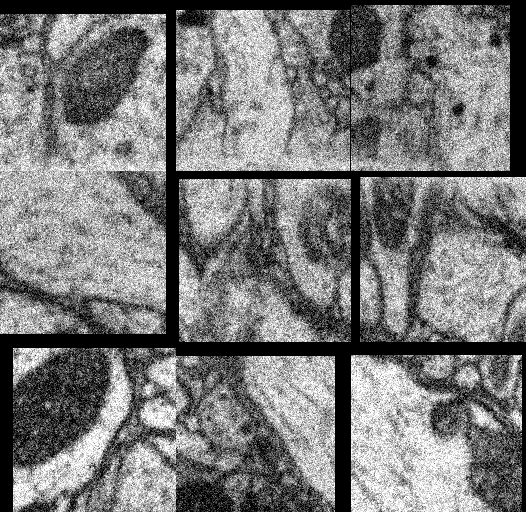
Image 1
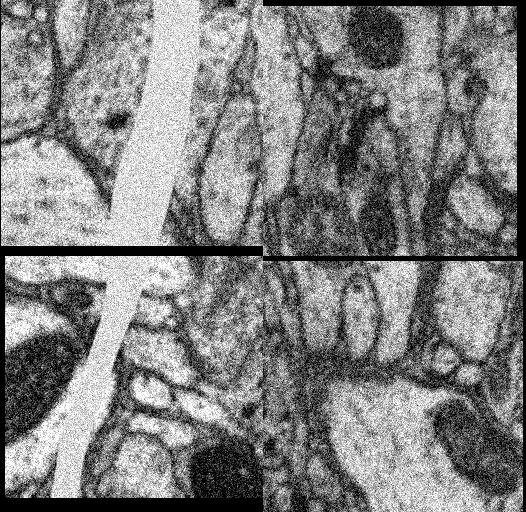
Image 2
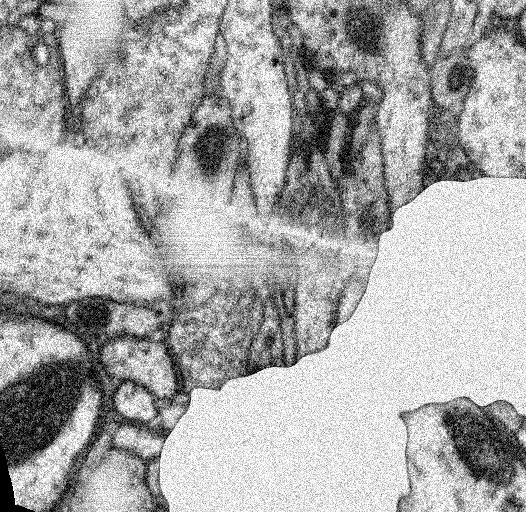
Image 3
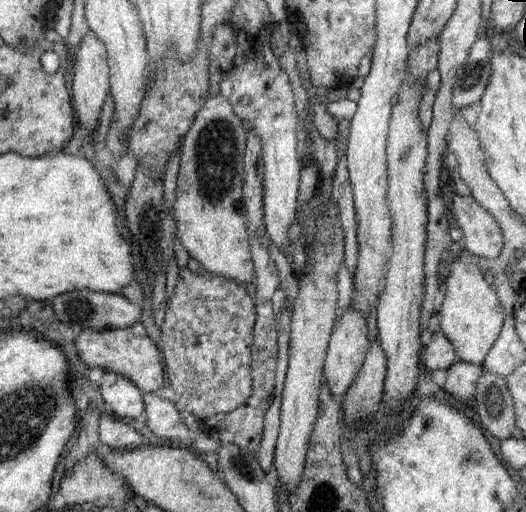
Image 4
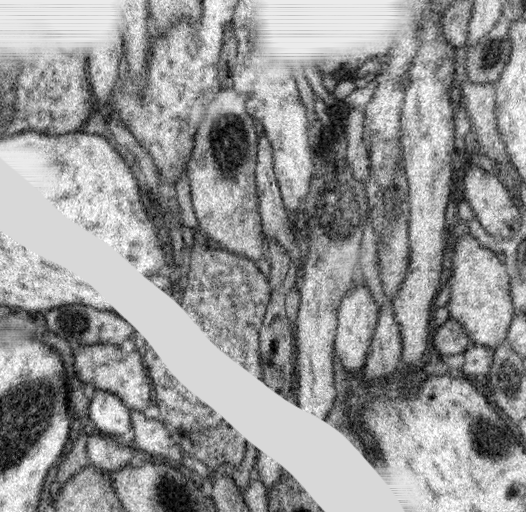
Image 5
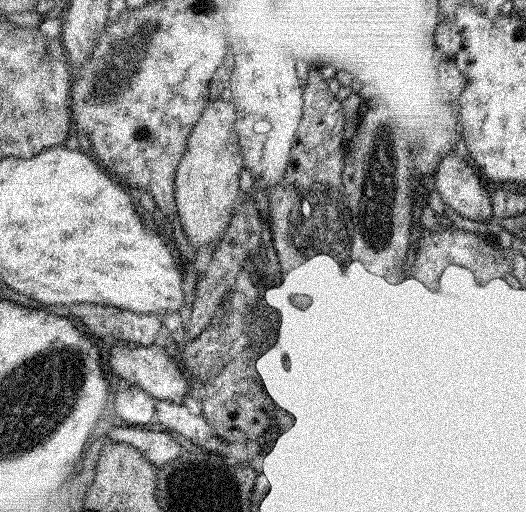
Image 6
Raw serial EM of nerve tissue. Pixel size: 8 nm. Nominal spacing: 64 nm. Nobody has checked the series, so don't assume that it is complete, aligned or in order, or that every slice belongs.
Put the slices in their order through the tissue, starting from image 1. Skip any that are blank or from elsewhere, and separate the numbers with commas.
1, 6, 2, 3, 5, 4

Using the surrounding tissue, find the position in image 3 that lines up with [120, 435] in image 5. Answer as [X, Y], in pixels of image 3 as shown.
[144, 421]

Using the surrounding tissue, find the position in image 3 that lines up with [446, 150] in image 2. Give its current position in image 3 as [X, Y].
[431, 139]

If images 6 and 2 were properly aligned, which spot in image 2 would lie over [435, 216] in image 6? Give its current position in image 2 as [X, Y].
[443, 225]

